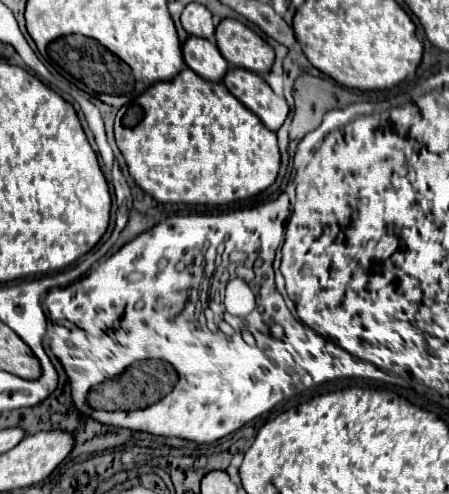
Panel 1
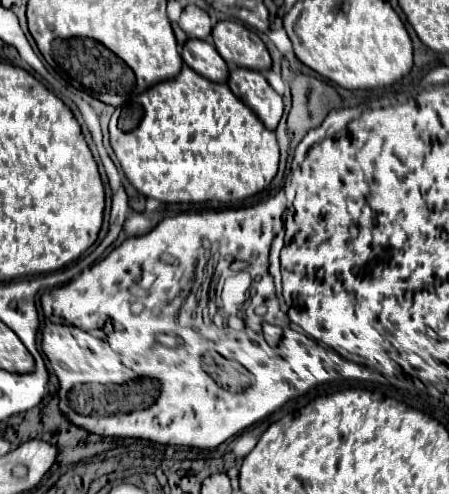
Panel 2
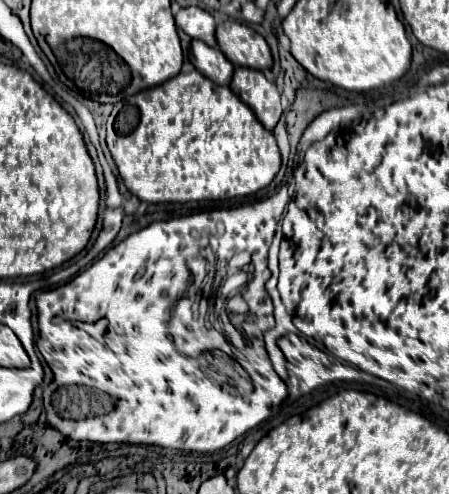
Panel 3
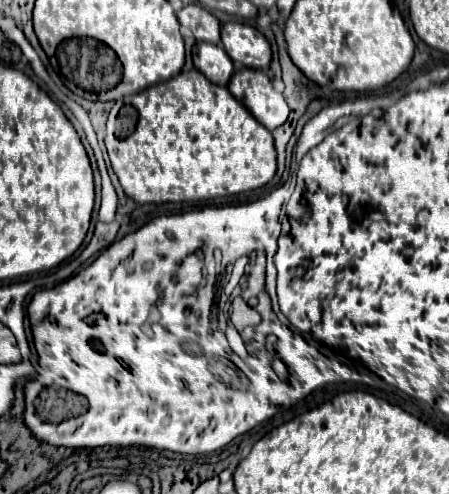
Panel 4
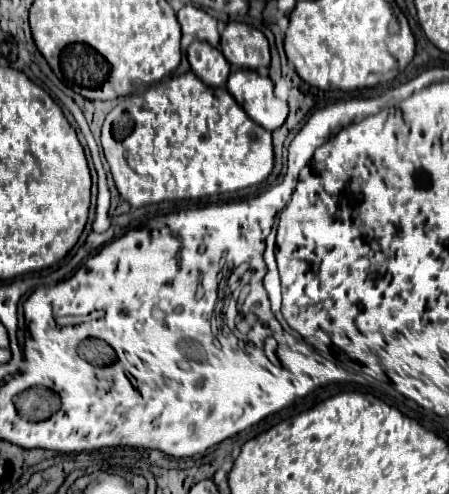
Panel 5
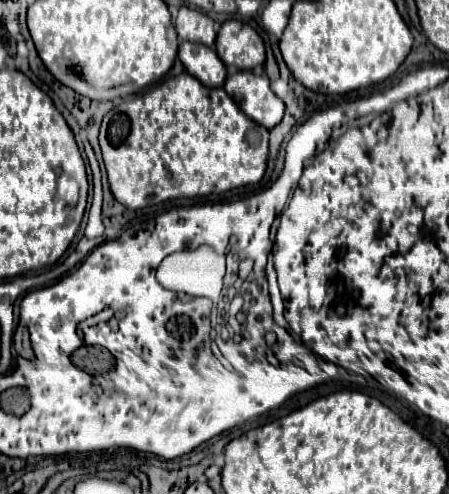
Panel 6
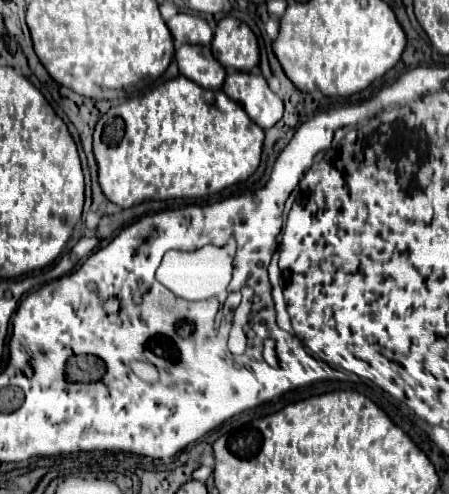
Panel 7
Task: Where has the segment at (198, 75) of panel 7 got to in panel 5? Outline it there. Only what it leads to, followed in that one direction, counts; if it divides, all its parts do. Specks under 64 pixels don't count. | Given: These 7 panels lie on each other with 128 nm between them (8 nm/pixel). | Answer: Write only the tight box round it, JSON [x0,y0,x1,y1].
[186,40,230,88]

